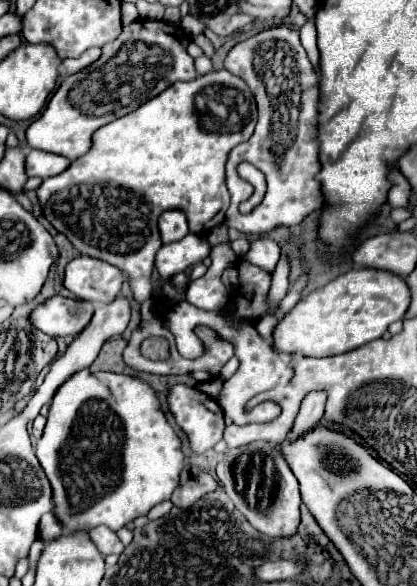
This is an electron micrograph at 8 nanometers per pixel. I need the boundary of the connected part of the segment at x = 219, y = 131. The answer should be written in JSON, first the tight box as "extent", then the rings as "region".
{"extent":[36,70,256,304],"region":[[[228,70],[208,72],[192,82],[176,82],[160,96],[136,108],[136,112],[98,128],[92,136],[92,148],[72,162],[62,174],[46,178],[36,190],[46,220],[62,232],[80,254],[100,258],[118,266],[130,278],[134,298],[142,304],[150,298],[150,274],[154,256],[160,250],[158,216],[164,210],[180,210],[186,214],[190,232],[206,234],[210,228],[224,222],[230,204],[226,188],[226,156],[228,152],[246,142],[256,126],[256,100],[250,88]]]}

